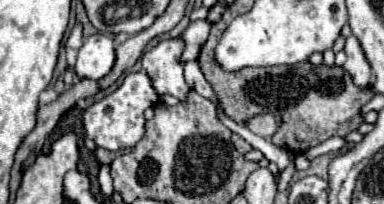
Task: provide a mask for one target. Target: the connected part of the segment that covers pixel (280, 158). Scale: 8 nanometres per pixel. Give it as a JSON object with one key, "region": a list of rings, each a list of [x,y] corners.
{"region":[[[218,106],[218,118],[232,130],[232,132],[236,132],[236,134],[240,134],[246,142],[250,142],[252,144],[252,148],[256,148],[256,150],[260,150],[270,162],[274,162],[274,164],[278,164],[280,168],[284,168],[286,164],[288,164],[288,152],[284,150],[284,148],[280,148],[280,146],[274,146],[272,142],[268,142],[268,140],[264,140],[264,138],[260,138],[260,136],[256,136],[256,134],[252,134],[246,126],[242,126],[242,124],[236,124],[234,120],[230,120],[222,110],[220,110],[220,106]]]}

